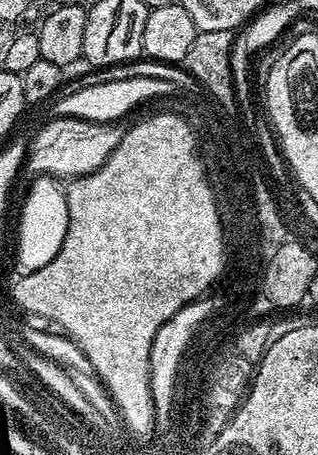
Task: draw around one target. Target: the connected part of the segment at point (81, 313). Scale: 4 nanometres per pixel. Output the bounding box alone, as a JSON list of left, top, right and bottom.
[17,111,221,433]

